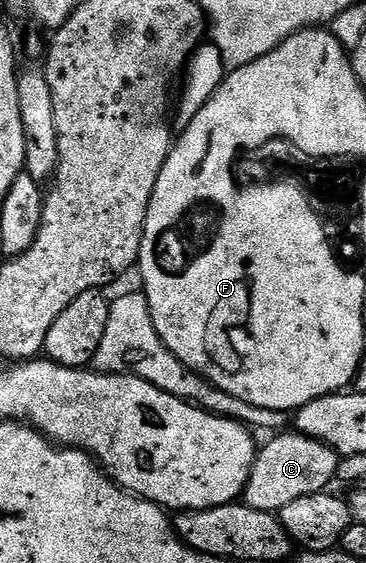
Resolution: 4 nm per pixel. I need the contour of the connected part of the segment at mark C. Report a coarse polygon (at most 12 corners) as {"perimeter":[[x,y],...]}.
{"perimeter":[[296,430],[258,451],[243,493],[255,510],[319,494],[337,452]]}

